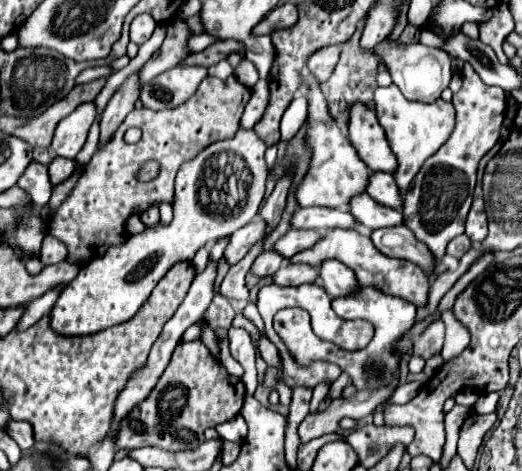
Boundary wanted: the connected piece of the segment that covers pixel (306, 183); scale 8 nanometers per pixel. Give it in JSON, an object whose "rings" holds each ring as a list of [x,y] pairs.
{"rings":[[[309,76],[307,80],[307,102],[309,102],[309,120],[305,144],[311,150],[311,164],[295,190],[295,200],[299,206],[327,206],[327,208],[349,208],[349,200],[361,192],[365,192],[371,170],[357,156],[357,150],[351,146],[347,136],[341,134],[335,118],[329,112],[327,100],[319,88],[319,82]]]}

